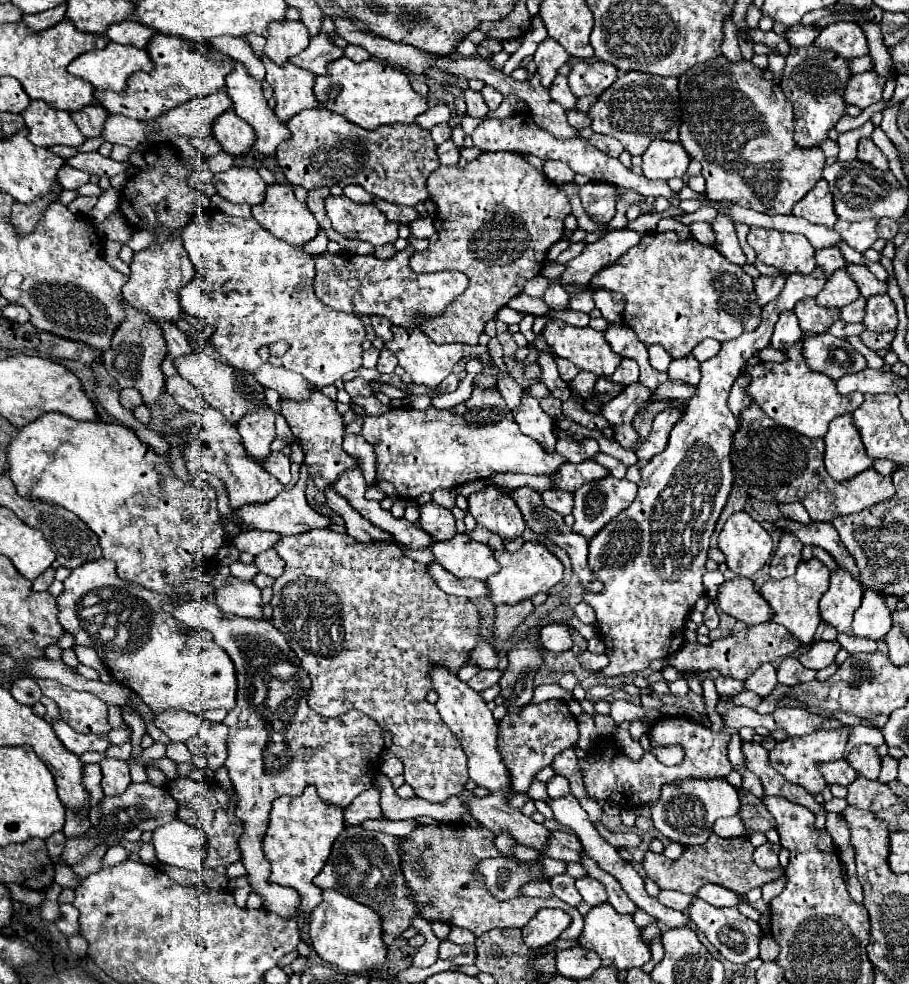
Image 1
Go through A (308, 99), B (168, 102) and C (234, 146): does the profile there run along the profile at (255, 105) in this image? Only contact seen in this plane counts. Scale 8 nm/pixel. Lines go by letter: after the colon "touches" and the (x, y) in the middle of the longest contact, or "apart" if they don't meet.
A: touches (277, 118)
B: touches (228, 73)
C: touches (249, 125)

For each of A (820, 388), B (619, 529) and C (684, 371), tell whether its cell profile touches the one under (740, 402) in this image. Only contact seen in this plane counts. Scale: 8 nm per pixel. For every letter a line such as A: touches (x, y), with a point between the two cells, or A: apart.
A: touches (748, 385)
B: touches (728, 396)
C: apart

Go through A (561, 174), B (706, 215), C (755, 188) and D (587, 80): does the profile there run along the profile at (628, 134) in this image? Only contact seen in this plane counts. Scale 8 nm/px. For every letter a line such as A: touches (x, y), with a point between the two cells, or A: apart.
A: apart
B: apart
C: touches (679, 109)
D: touches (609, 86)

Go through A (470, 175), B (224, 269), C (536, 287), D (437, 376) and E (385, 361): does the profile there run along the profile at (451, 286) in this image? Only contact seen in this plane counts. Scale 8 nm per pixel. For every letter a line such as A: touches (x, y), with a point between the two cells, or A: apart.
A: touches (439, 270)
B: touches (320, 299)
C: apart
D: touches (404, 325)
E: apart

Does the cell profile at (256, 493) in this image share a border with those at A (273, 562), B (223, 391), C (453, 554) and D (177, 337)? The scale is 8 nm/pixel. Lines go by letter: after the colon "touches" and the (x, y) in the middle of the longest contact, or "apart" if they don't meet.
A: apart
B: touches (223, 415)
C: apart
D: apart

